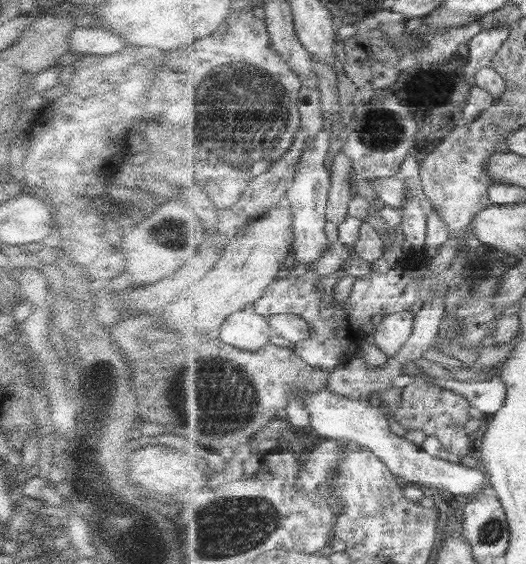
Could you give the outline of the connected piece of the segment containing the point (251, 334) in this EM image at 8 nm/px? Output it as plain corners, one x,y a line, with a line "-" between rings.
254,306
236,314
224,324
222,340
240,350
258,352
270,343
270,320
258,314

